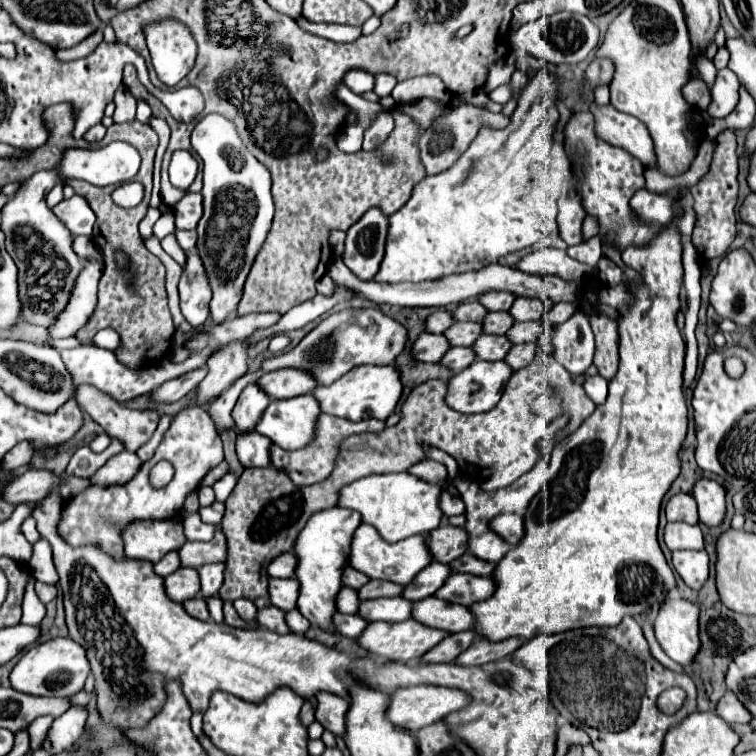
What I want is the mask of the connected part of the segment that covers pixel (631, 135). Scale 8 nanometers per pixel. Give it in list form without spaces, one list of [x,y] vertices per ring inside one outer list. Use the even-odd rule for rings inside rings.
[[[595,101],[589,103],[589,113],[595,119],[595,135],[599,139],[629,151],[645,167],[657,167],[655,145],[636,117],[617,111],[613,105],[597,105]]]

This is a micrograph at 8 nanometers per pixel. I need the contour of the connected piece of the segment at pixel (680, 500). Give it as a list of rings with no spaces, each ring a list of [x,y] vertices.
[[[677,493],[669,499],[667,507],[667,521],[685,521],[689,525],[697,523],[697,501],[693,501],[691,493]]]

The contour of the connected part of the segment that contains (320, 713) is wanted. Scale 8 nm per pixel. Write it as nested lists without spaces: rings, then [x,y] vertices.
[[[319,691],[317,693],[317,709],[315,709],[315,719],[329,731],[333,731],[335,735],[343,735],[345,733],[345,713],[349,709],[349,701],[327,693],[327,691]]]

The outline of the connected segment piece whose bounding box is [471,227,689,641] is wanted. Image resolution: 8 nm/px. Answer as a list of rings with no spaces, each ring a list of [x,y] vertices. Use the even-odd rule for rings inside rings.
[[[667,227],[667,231],[661,231],[661,235],[657,235],[657,239],[653,239],[653,243],[649,243],[649,247],[629,247],[629,251],[621,253],[621,259],[627,267],[633,267],[635,271],[639,271],[645,279],[643,285],[631,285],[633,293],[635,293],[635,303],[631,309],[623,309],[623,317],[619,319],[619,335],[621,335],[621,343],[619,343],[619,373],[609,381],[609,395],[607,401],[603,405],[597,405],[593,415],[589,419],[585,419],[581,423],[581,427],[571,433],[569,437],[565,437],[561,443],[555,445],[553,449],[553,457],[551,457],[551,465],[549,465],[549,479],[543,485],[543,489],[533,497],[533,501],[529,503],[527,515],[525,515],[525,537],[521,539],[521,543],[517,547],[513,547],[513,551],[509,551],[509,555],[505,555],[505,559],[501,559],[501,563],[497,565],[493,577],[497,579],[497,591],[493,593],[493,597],[485,599],[483,603],[479,601],[477,605],[471,605],[471,611],[477,619],[475,623],[475,631],[479,631],[479,635],[491,639],[491,641],[503,641],[509,637],[523,637],[523,639],[531,639],[539,633],[563,633],[569,629],[581,629],[581,627],[615,627],[621,623],[621,619],[625,615],[629,617],[639,617],[645,613],[657,615],[659,607],[663,605],[667,593],[671,589],[677,589],[677,579],[673,569],[667,565],[665,555],[659,547],[657,541],[657,525],[659,525],[659,509],[661,509],[661,501],[663,495],[669,491],[671,483],[679,477],[681,473],[681,449],[683,449],[683,441],[687,437],[687,405],[685,405],[685,393],[683,393],[683,357],[685,357],[685,341],[675,325],[675,315],[679,311],[679,291],[681,291],[681,279],[683,279],[683,265],[681,265],[681,235],[675,227]],[[549,509],[563,509],[557,517],[547,519],[549,517]]]

